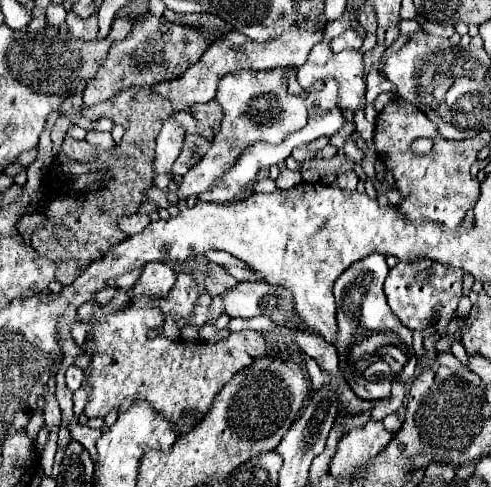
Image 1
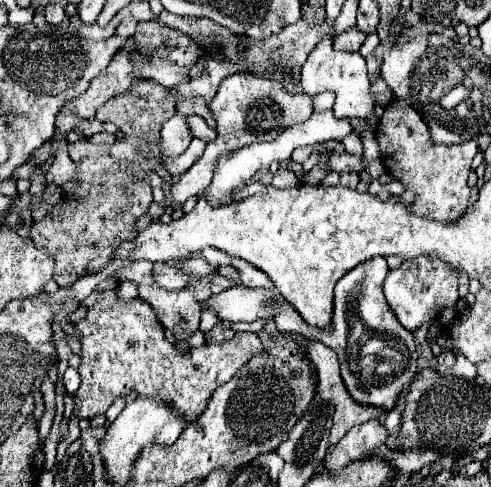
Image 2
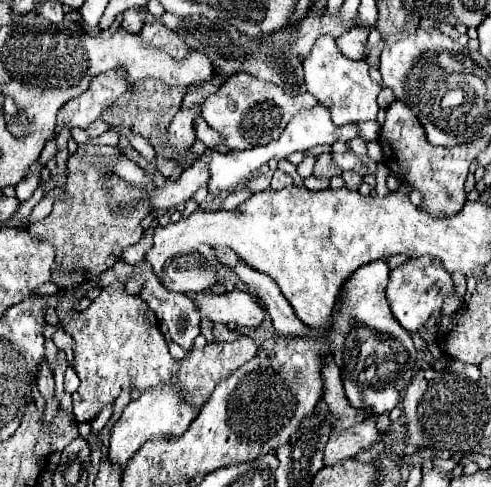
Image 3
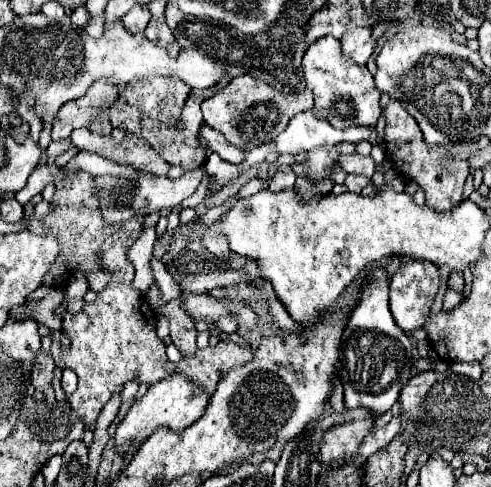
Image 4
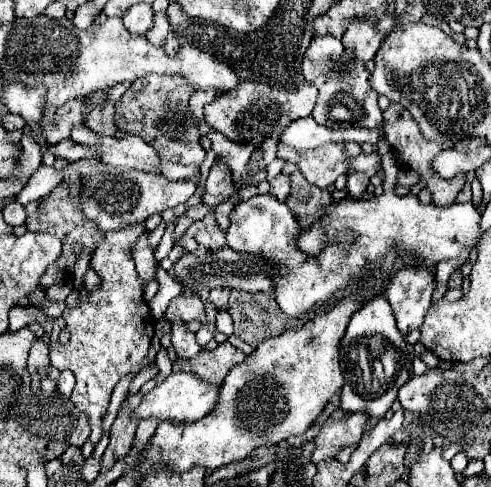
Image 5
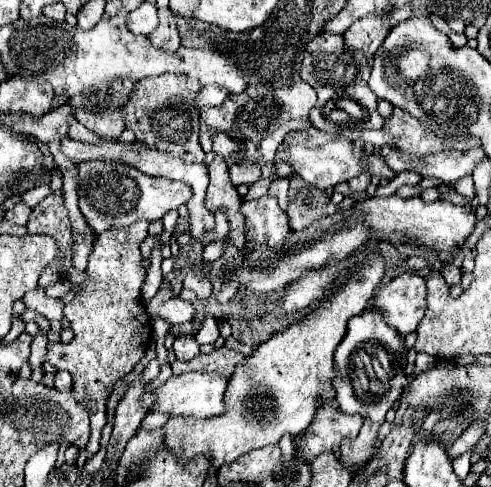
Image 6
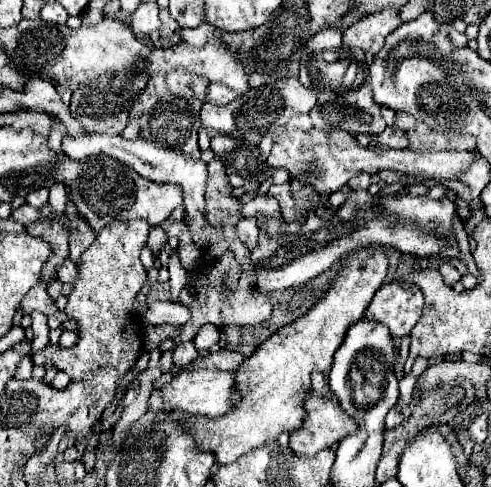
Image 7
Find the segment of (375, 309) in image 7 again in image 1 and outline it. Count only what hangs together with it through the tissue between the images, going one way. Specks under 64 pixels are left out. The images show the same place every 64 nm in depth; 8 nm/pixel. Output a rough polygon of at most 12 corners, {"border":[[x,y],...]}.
{"border":[[398,262],[384,284],[410,330],[456,312],[462,270]]}

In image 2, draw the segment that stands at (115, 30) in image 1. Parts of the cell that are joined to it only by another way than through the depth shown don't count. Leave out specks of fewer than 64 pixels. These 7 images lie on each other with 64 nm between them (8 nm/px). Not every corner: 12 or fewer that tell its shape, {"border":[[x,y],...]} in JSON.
{"border":[[126,16],[116,28],[118,36],[134,36],[138,20]]}

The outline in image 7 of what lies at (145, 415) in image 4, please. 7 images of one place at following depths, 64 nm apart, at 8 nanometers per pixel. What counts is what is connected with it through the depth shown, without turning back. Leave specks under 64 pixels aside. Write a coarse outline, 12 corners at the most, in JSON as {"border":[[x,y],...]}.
{"border":[[180,372],[162,388],[174,410],[224,416],[234,408],[236,374]]}

